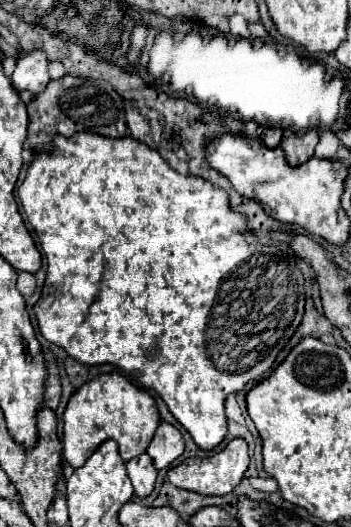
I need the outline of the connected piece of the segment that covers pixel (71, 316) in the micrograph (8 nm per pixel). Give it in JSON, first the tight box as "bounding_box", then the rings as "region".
{"bounding_box":[18,132,306,452],"region":[[[78,132],[74,138],[58,136],[54,140],[54,150],[40,152],[36,160],[30,164],[26,180],[18,190],[18,196],[22,200],[28,222],[36,230],[40,246],[48,258],[48,274],[46,274],[46,284],[42,288],[44,300],[34,306],[34,314],[38,318],[42,336],[48,342],[62,346],[74,360],[82,364],[88,366],[112,364],[124,370],[126,374],[130,374],[132,380],[142,384],[144,388],[156,390],[166,402],[168,410],[174,414],[174,418],[190,432],[190,436],[202,450],[208,452],[216,448],[228,432],[228,424],[224,416],[226,398],[230,394],[240,392],[250,380],[260,380],[272,368],[280,350],[286,346],[286,342],[292,338],[292,334],[302,322],[306,288],[304,288],[304,274],[298,268],[298,258],[290,250],[280,250],[278,246],[262,246],[258,238],[252,234],[246,216],[230,208],[230,200],[224,190],[216,188],[214,184],[198,176],[180,174],[172,170],[154,148],[148,148],[144,142],[138,142],[130,136],[104,138],[92,132]]]}

